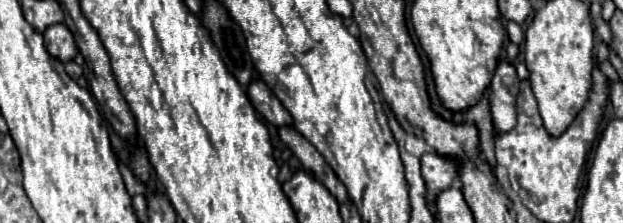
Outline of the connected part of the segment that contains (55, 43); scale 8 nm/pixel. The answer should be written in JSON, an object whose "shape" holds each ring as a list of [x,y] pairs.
{"shape":[[[64,23],[52,25],[44,31],[44,47],[54,59],[58,59],[62,63],[68,63],[78,53],[72,33],[68,31],[68,27],[64,27]]]}

